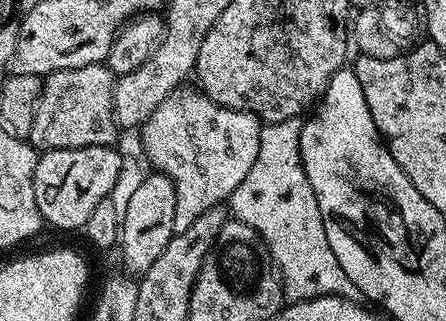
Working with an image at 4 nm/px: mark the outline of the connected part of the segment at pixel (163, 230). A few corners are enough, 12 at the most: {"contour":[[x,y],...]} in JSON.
{"contour":[[150,172],[120,210],[122,262],[141,276],[174,239],[176,188]]}

